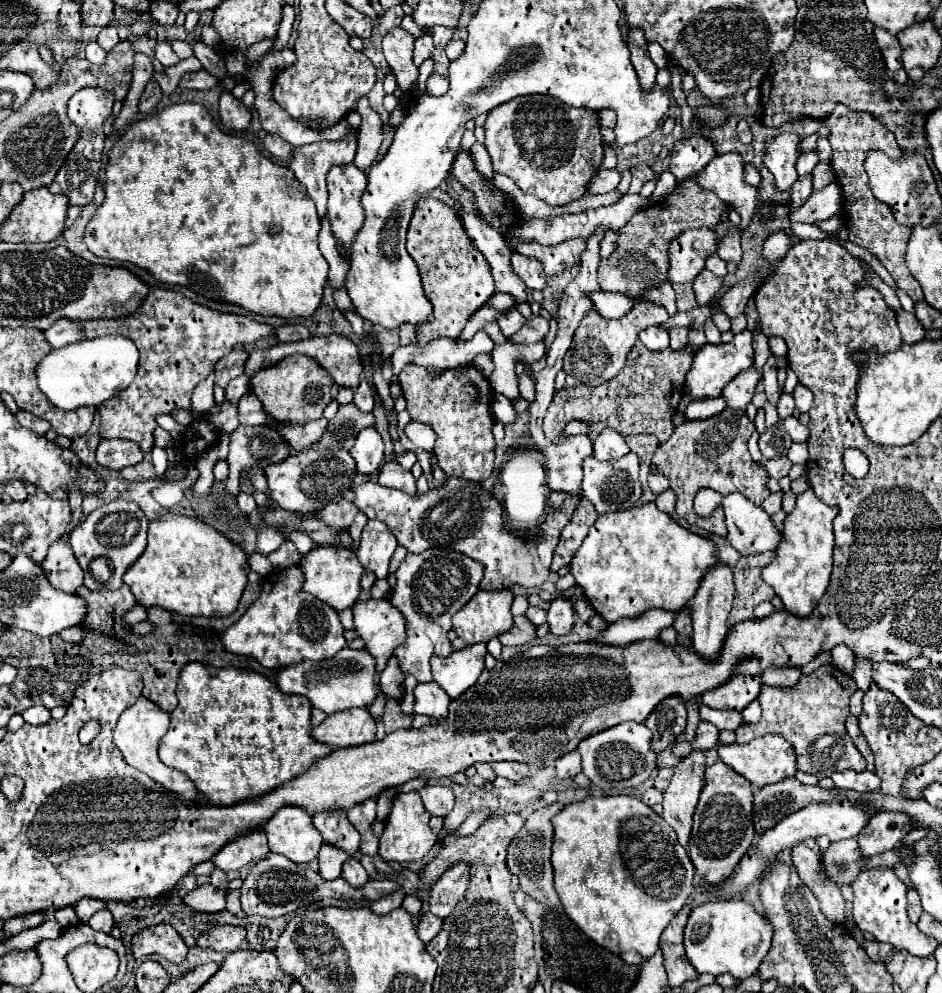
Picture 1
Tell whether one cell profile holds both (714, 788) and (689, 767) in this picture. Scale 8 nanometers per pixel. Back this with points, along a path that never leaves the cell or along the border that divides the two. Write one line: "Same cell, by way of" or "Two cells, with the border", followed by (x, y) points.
Two cells, with the border (686, 848), (688, 847), (688, 842), (690, 839), (693, 815), (695, 814), (701, 793), (703, 792), (705, 786), (706, 768)

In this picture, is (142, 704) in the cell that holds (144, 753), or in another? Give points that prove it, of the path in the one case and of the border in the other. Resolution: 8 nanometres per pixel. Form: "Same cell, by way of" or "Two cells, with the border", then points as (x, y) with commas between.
Same cell, by way of (133, 715)

